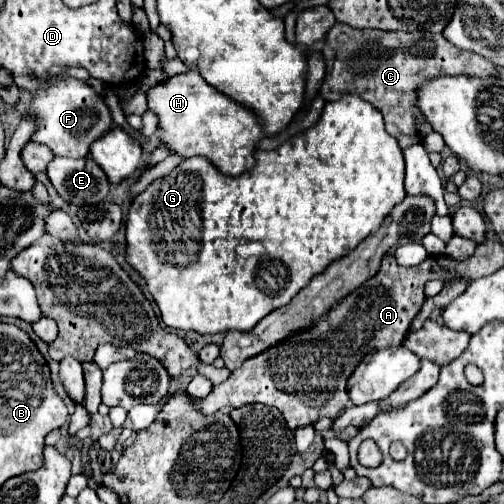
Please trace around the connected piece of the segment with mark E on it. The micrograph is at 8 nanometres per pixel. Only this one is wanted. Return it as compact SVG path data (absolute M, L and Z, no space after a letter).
M53 158L49 162L47 176L57 194L75 206L101 202L109 192L109 180L93 158Z

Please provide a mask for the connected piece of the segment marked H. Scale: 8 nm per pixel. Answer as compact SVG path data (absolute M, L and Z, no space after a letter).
M197 70L171 76L167 82L153 86L147 92L147 106L159 120L159 144L169 152L181 158L203 156L225 176L239 176L253 168L253 152L255 144L263 138L263 126L249 108L225 98Z

